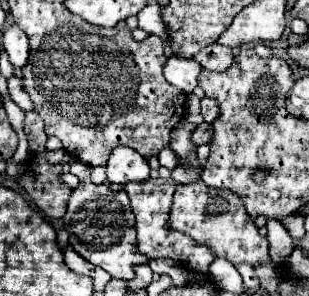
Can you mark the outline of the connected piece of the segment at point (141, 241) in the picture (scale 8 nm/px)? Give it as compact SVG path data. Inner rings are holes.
M146 179L146 183L126 183L122 187L118 187L118 185L110 185L110 187L116 191L118 189L126 191L130 195L130 205L134 207L136 229L138 229L138 251L142 251L142 255L146 255L148 259L170 257L170 259L178 261L180 265L188 265L186 269L190 269L190 271L208 275L208 267L214 261L214 255L210 253L210 249L206 245L192 241L188 235L166 229L168 213L172 207L172 195L176 189L174 179Z

